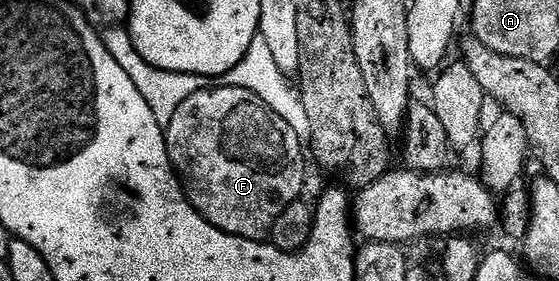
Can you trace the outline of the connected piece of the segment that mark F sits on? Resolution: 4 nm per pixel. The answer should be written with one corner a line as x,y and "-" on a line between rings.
213,86
191,94
191,98
175,110
175,118
164,125
163,131
169,161
173,163
173,170
191,206
207,223
227,234
264,241
273,231
275,218
279,218
291,202
302,199
305,172
293,168
293,163
301,156
302,145
291,126
287,126
259,94
251,94
251,90

